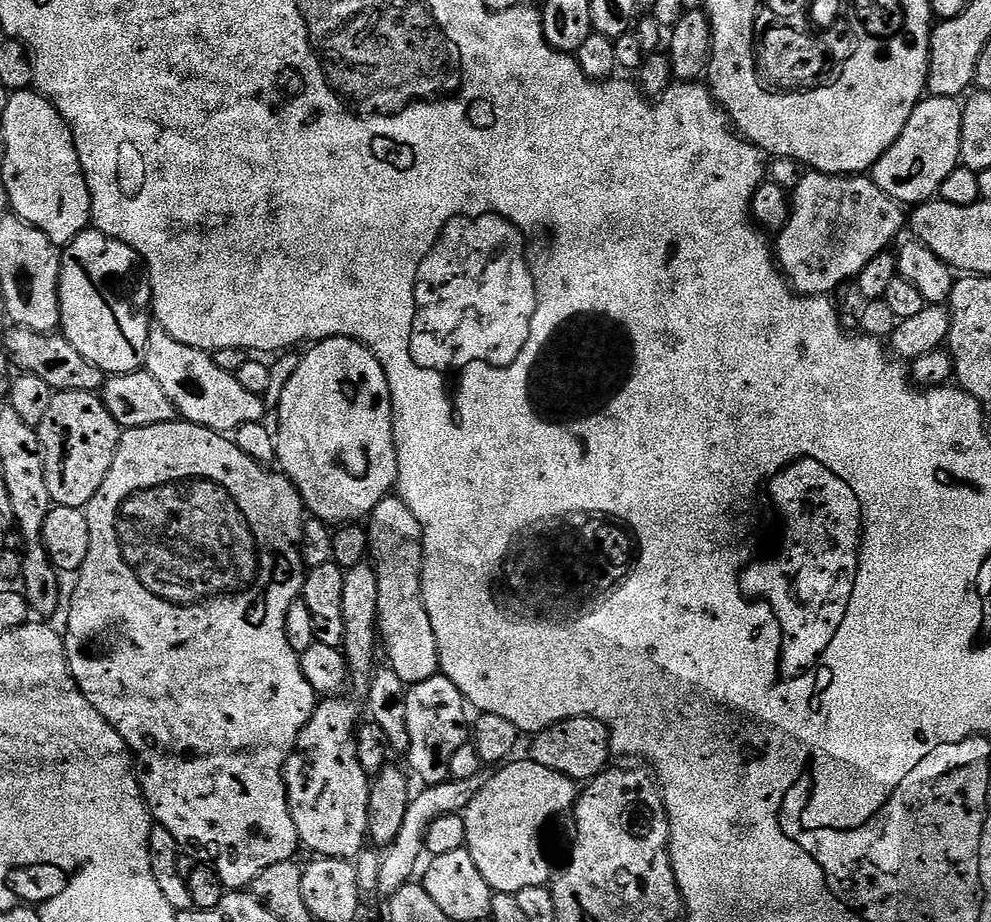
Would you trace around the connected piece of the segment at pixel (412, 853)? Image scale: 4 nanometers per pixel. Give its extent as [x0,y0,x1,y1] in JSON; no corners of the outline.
[376,775,485,898]

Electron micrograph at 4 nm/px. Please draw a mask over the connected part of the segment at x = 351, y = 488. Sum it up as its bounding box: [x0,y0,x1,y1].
[274,336,398,526]

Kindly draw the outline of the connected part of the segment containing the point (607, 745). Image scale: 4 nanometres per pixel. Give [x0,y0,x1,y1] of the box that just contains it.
[530,716,614,782]

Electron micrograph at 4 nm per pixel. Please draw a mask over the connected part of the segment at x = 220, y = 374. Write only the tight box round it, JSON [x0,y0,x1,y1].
[144,326,266,434]

